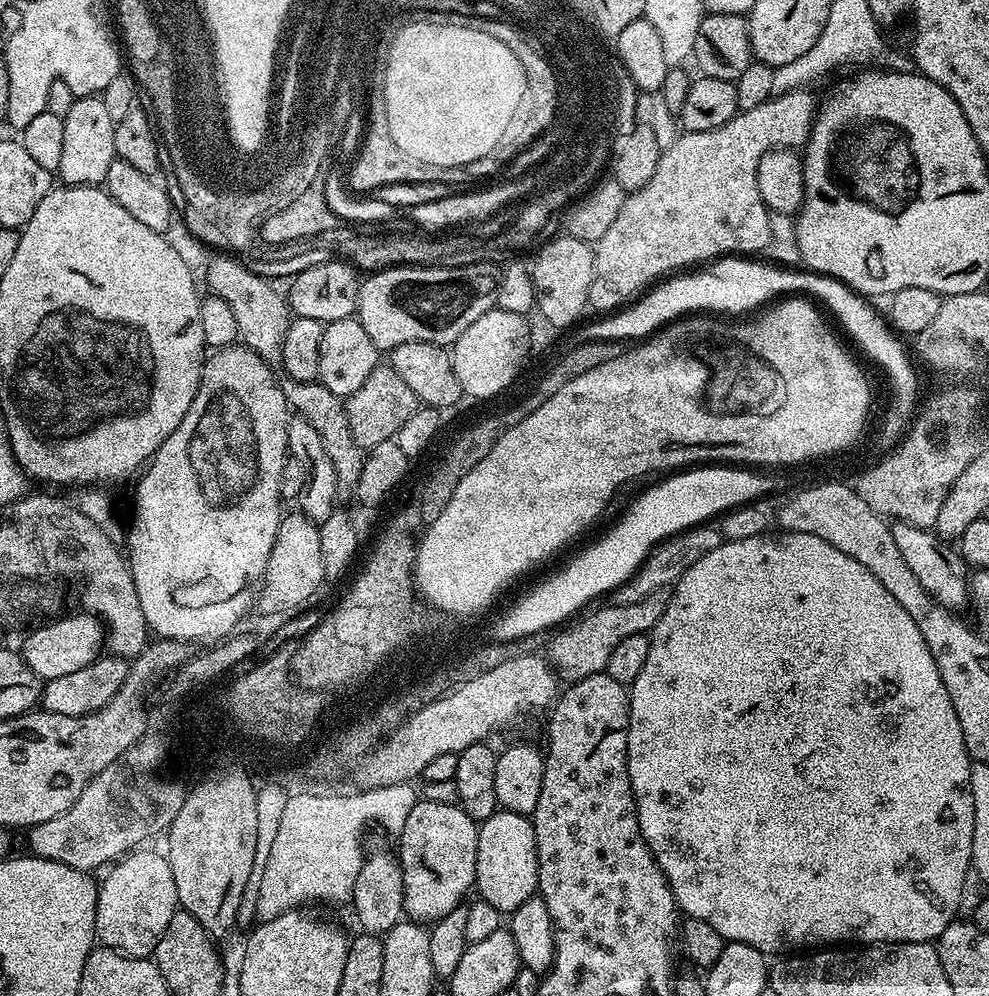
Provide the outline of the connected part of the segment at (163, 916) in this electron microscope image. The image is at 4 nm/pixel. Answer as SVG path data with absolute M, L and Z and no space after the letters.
M138 848L117 861L97 887L95 932L97 941L126 956L151 957L179 900L167 857L147 848Z

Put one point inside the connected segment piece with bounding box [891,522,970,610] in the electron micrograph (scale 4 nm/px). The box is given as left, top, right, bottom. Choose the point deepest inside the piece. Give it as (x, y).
(941, 571)

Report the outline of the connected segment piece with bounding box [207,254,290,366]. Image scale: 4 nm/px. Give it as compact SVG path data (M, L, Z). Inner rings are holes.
M220 254L217 260L208 264L208 289L213 296L222 298L230 306L238 322L238 337L243 347L254 350L269 366L282 365L282 342L286 342L286 330L290 309L285 297L280 296L259 276L247 268L247 263L228 254ZM240 263L240 264L239 264Z

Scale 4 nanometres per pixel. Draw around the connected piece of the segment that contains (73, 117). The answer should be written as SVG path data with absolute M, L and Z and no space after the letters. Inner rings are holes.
M99 95L78 96L74 106L63 116L62 158L58 169L65 185L87 184L103 185L106 170L110 170L110 162L118 159L114 146L114 130L116 121L110 118L110 110L106 110L106 102Z

